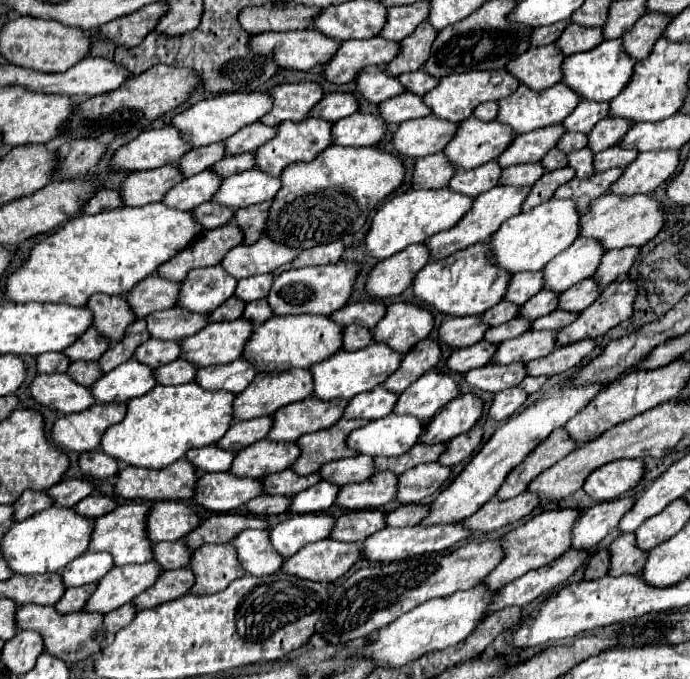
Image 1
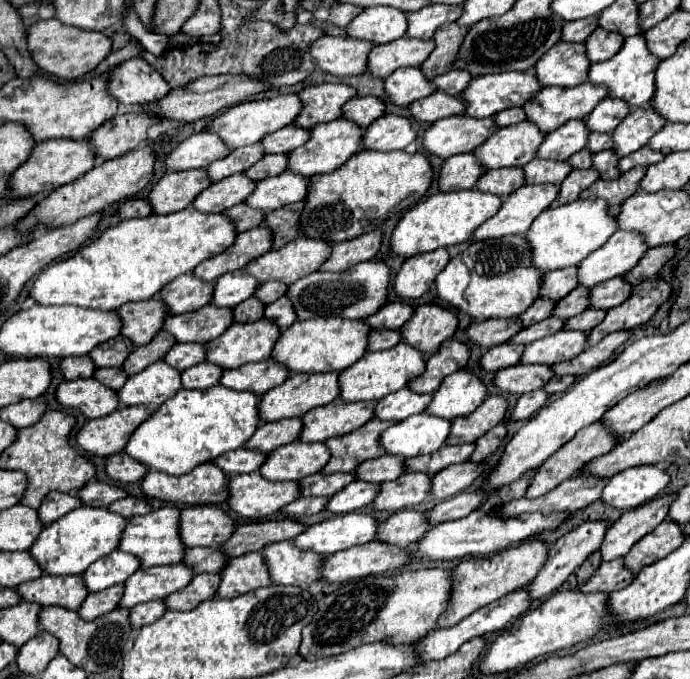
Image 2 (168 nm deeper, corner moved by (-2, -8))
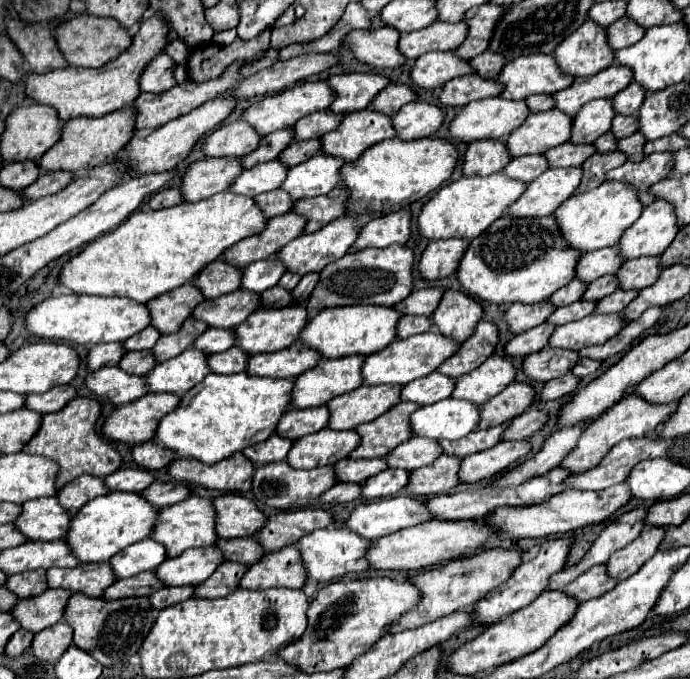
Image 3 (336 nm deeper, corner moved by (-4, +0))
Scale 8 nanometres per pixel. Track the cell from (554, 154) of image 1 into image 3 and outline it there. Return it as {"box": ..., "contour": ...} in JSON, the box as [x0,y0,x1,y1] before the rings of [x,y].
{"box":[594,132,618,152],"contour":[[[606,132],[604,136],[600,136],[600,140],[594,142],[598,152],[612,152],[612,150],[616,150],[616,144],[618,144],[618,138],[612,132]]]}

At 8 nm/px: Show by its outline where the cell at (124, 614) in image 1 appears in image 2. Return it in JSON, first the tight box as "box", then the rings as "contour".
{"box":[130,600,166,630],"contour":[[[154,600],[154,602],[144,602],[144,604],[138,604],[130,610],[130,626],[132,630],[138,630],[146,624],[152,624],[154,620],[158,620],[162,614],[166,612],[164,608],[164,602],[162,600]]]}

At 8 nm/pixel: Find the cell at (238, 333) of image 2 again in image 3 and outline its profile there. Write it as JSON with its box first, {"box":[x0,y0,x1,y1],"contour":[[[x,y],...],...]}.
{"box":[236,306,308,354],"contour":[[[286,306],[278,310],[256,310],[236,332],[236,346],[250,354],[274,352],[292,346],[308,322],[304,306]]]}

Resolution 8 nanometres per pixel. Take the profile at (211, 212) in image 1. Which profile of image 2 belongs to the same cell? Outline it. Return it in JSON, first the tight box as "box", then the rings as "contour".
{"box":[224,204,264,232],"contour":[[[236,204],[234,208],[228,208],[224,212],[224,216],[228,216],[232,220],[236,232],[246,232],[250,228],[256,228],[264,220],[264,212],[262,210],[252,210],[246,204]]]}

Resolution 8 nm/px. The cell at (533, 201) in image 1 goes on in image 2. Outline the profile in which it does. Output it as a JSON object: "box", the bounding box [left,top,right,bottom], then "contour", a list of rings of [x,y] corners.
{"box":[550,168,598,206],"contour":[[[594,168],[588,170],[574,170],[566,176],[566,180],[560,184],[560,192],[556,196],[556,200],[550,204],[554,206],[562,206],[562,204],[570,204],[578,198],[578,194],[588,188],[590,184],[594,184],[598,180],[598,172]]]}

